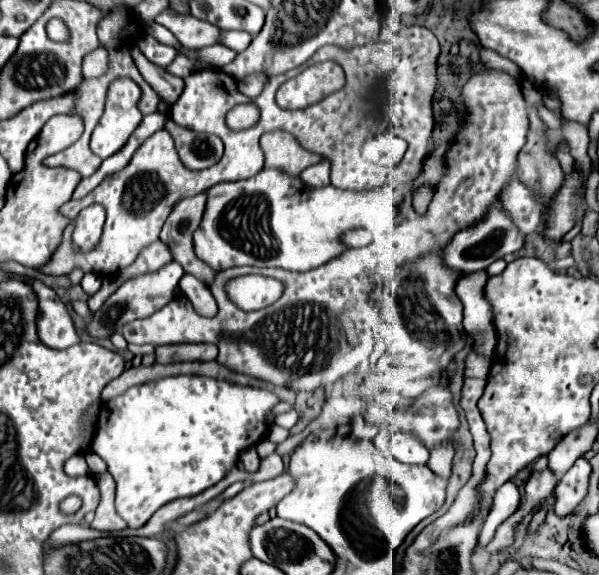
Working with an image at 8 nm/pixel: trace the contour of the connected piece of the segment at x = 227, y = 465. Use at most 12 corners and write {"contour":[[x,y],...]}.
{"contour":[[160,377],[104,403],[92,451],[142,527],[268,437],[272,391]]}

